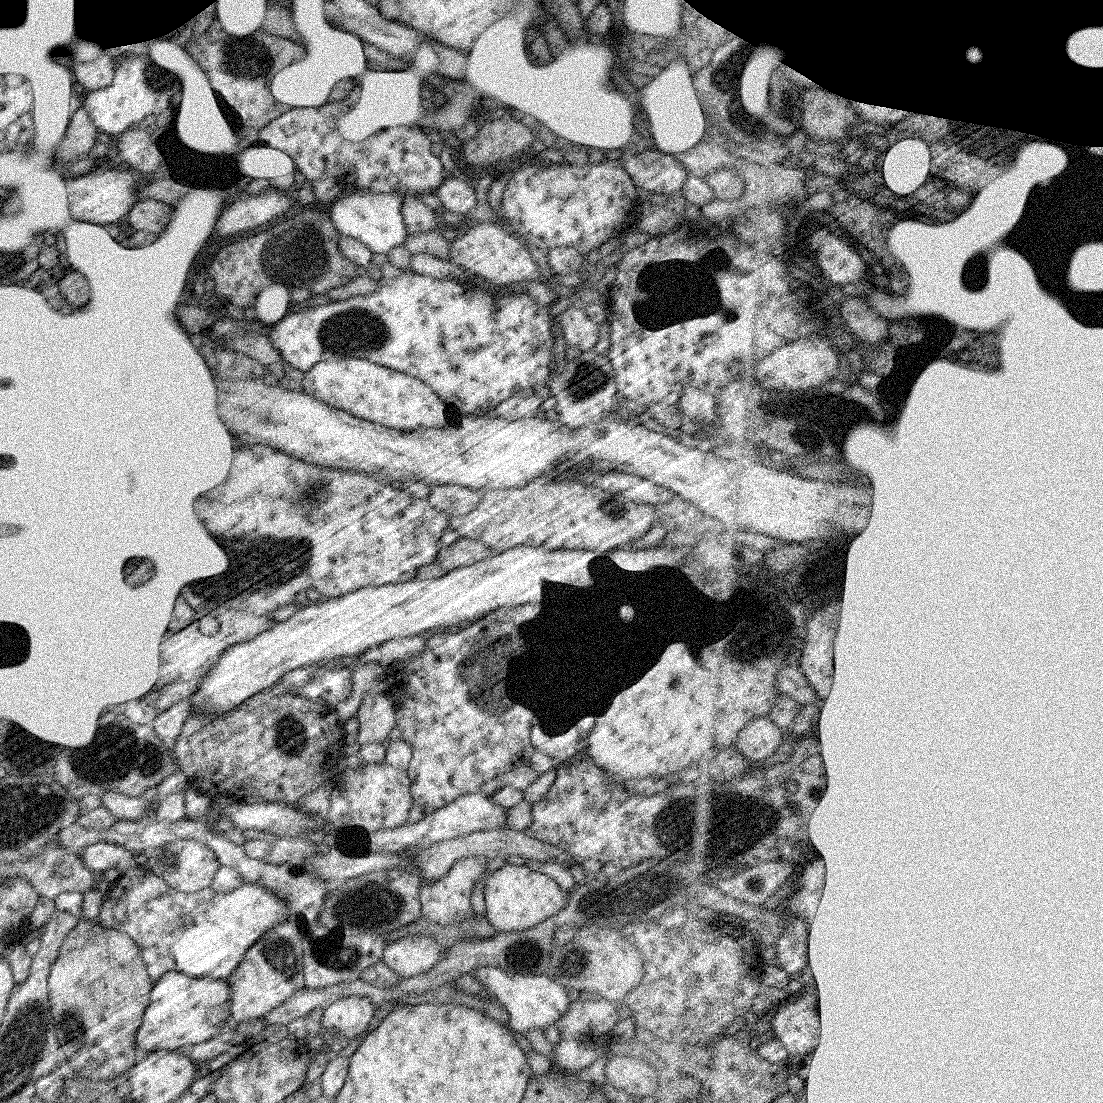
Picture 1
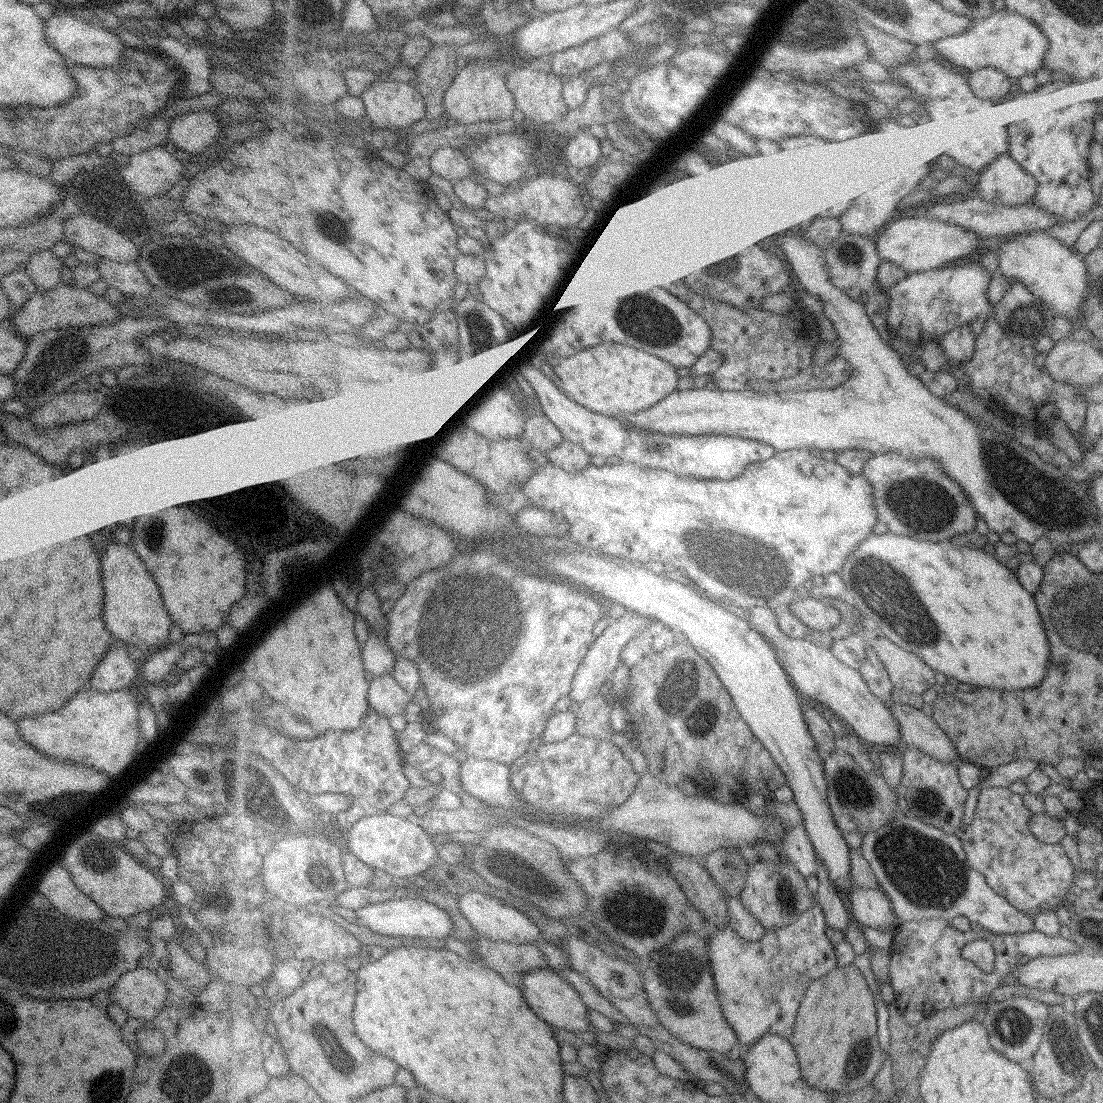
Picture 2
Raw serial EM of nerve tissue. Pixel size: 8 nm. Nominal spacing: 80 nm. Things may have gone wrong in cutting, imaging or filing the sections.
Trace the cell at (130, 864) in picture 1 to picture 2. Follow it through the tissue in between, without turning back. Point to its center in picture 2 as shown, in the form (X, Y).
(872, 909)

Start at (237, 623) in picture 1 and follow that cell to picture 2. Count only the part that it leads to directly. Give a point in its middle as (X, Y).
(815, 673)

